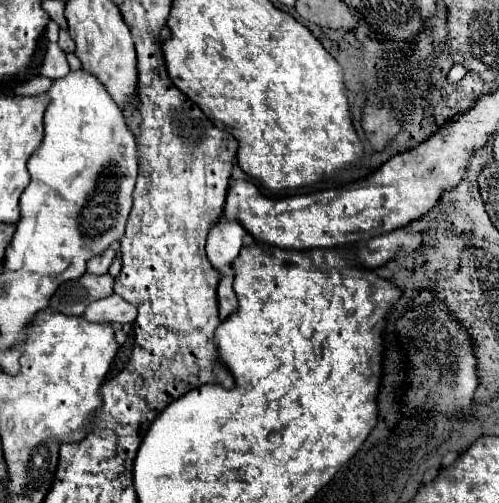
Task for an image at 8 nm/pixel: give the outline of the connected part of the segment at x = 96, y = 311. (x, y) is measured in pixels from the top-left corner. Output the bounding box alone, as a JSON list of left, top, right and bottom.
[83,294,137,324]

